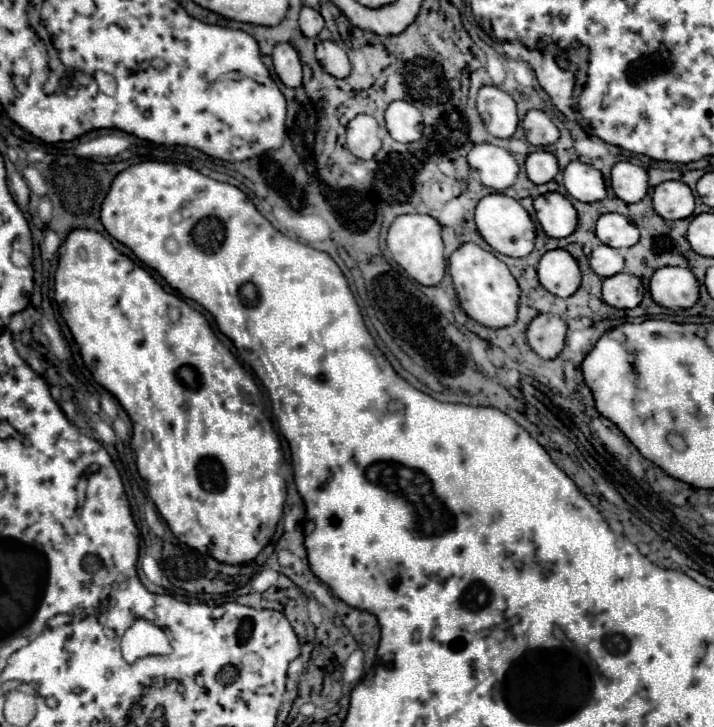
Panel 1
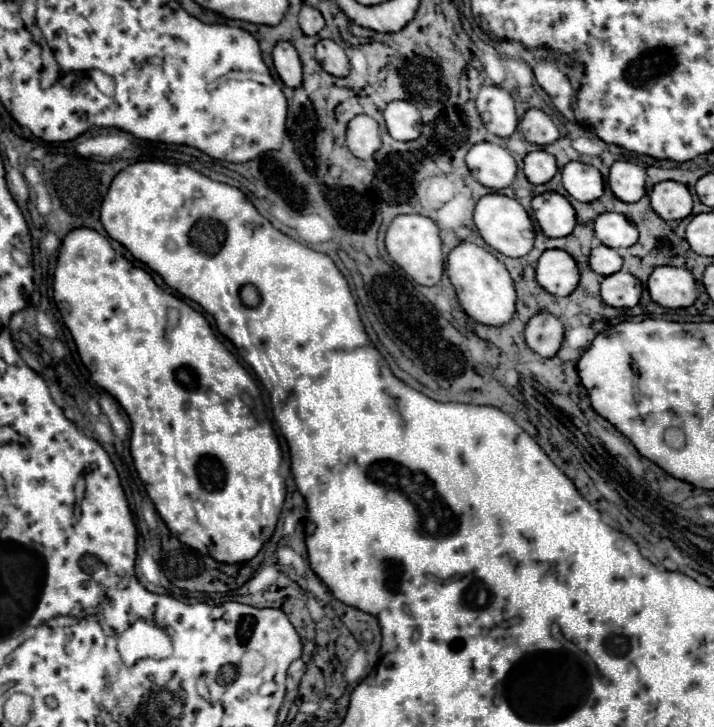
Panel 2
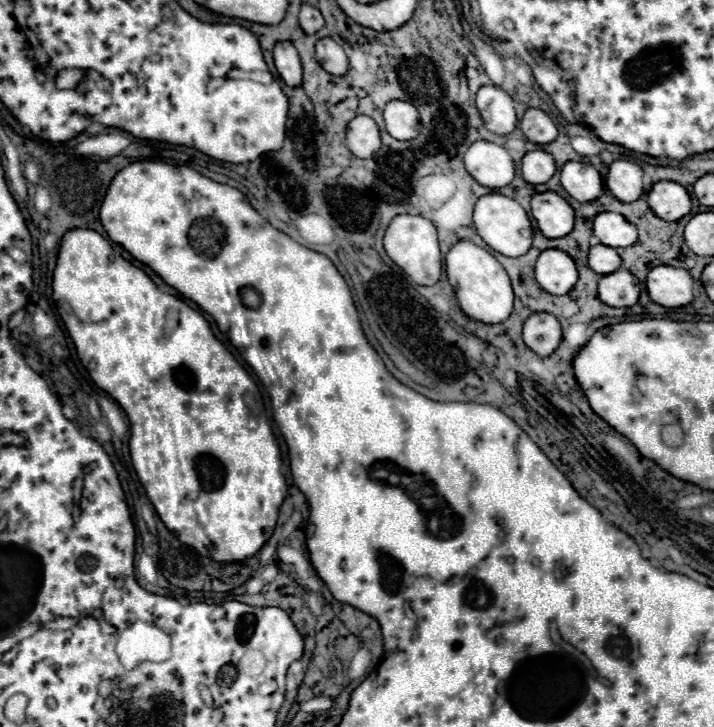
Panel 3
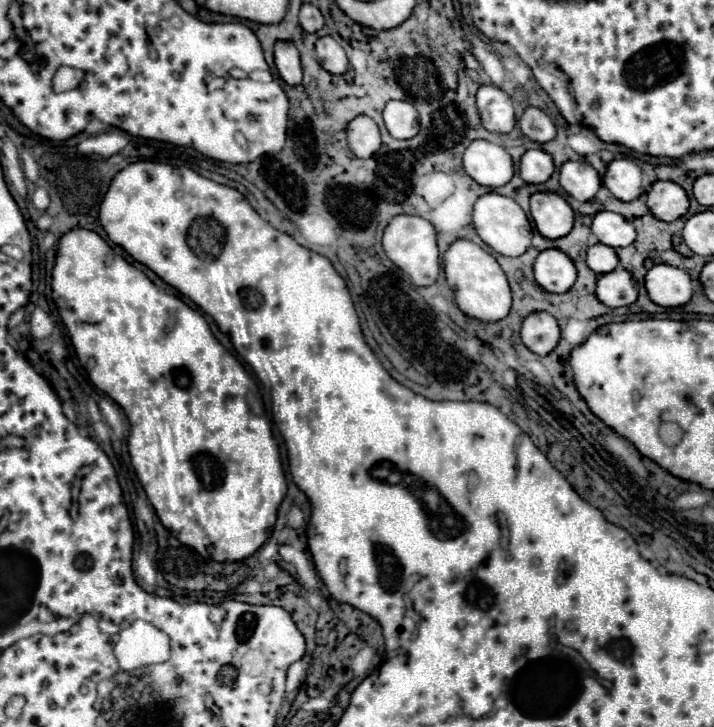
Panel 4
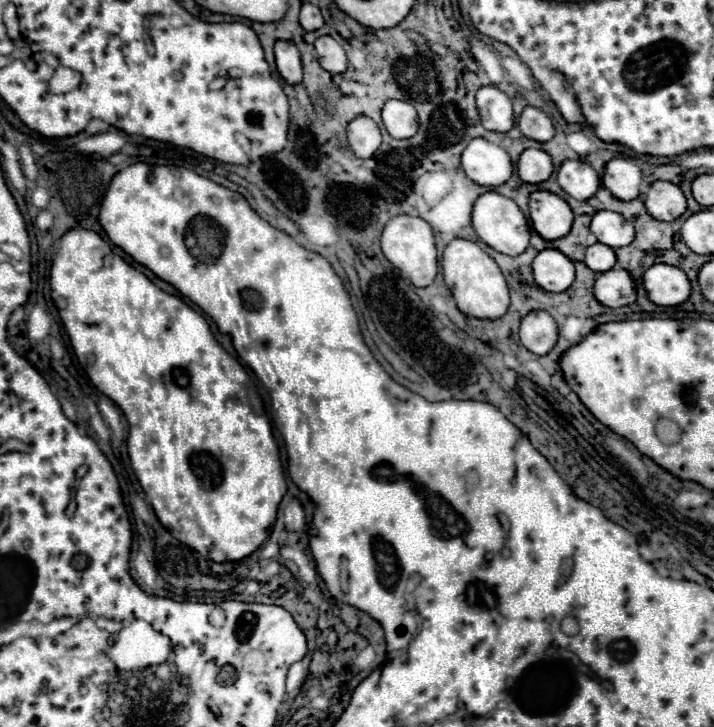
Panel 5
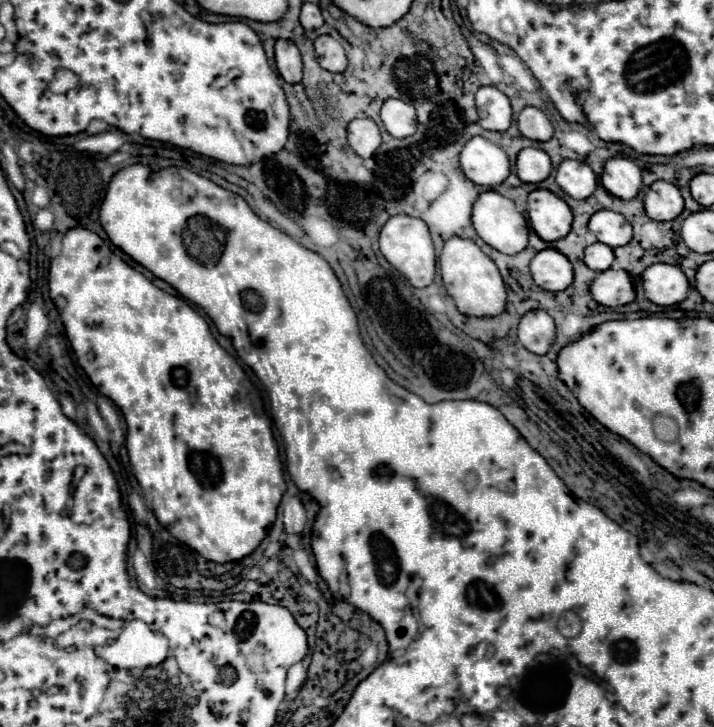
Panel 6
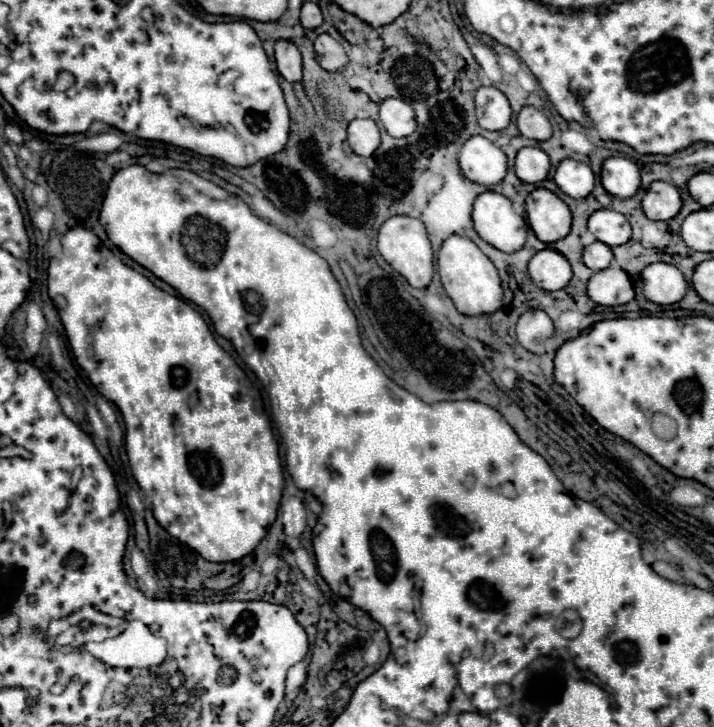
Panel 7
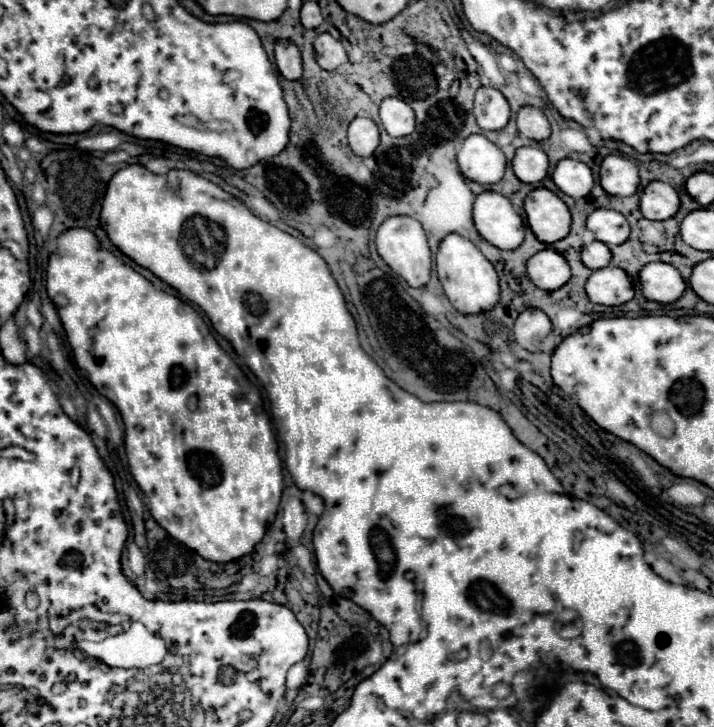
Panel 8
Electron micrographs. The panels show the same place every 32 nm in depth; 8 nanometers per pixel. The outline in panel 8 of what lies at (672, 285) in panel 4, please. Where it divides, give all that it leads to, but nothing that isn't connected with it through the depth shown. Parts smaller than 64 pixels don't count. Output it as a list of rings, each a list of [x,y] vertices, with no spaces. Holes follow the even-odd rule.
[[[666,262],[646,264],[640,272],[640,282],[644,296],[658,304],[672,304],[686,290],[682,274],[676,268],[672,268],[672,264]]]

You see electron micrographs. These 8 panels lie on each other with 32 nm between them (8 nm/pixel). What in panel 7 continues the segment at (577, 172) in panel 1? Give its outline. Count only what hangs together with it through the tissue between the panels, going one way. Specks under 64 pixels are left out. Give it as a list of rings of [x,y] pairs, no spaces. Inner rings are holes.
[[[562,160],[556,168],[554,182],[560,186],[564,194],[580,200],[590,196],[590,192],[594,190],[594,172],[584,162]]]

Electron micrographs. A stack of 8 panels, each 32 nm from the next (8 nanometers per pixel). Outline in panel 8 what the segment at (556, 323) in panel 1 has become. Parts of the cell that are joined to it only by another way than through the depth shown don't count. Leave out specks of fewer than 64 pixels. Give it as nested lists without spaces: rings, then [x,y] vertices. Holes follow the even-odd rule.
[[[528,308],[524,310],[516,324],[514,324],[514,338],[516,342],[530,350],[530,352],[540,352],[540,346],[542,346],[542,340],[552,332],[552,322],[550,318],[536,310],[536,308]]]

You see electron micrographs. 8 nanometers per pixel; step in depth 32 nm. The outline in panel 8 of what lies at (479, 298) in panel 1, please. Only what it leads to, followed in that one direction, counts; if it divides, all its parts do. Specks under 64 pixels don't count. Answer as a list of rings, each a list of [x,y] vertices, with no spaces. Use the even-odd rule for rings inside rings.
[[[450,234],[440,242],[436,254],[436,272],[452,306],[462,314],[480,314],[492,310],[500,300],[500,284],[492,262],[470,240],[458,234]]]

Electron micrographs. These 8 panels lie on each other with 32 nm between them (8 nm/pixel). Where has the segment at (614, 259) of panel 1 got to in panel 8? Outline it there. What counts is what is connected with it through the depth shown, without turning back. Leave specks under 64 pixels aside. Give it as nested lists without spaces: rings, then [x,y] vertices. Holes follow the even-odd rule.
[[[592,242],[588,246],[582,248],[582,262],[590,268],[590,270],[600,270],[606,268],[612,260],[612,252],[608,254],[608,246],[604,242]]]

